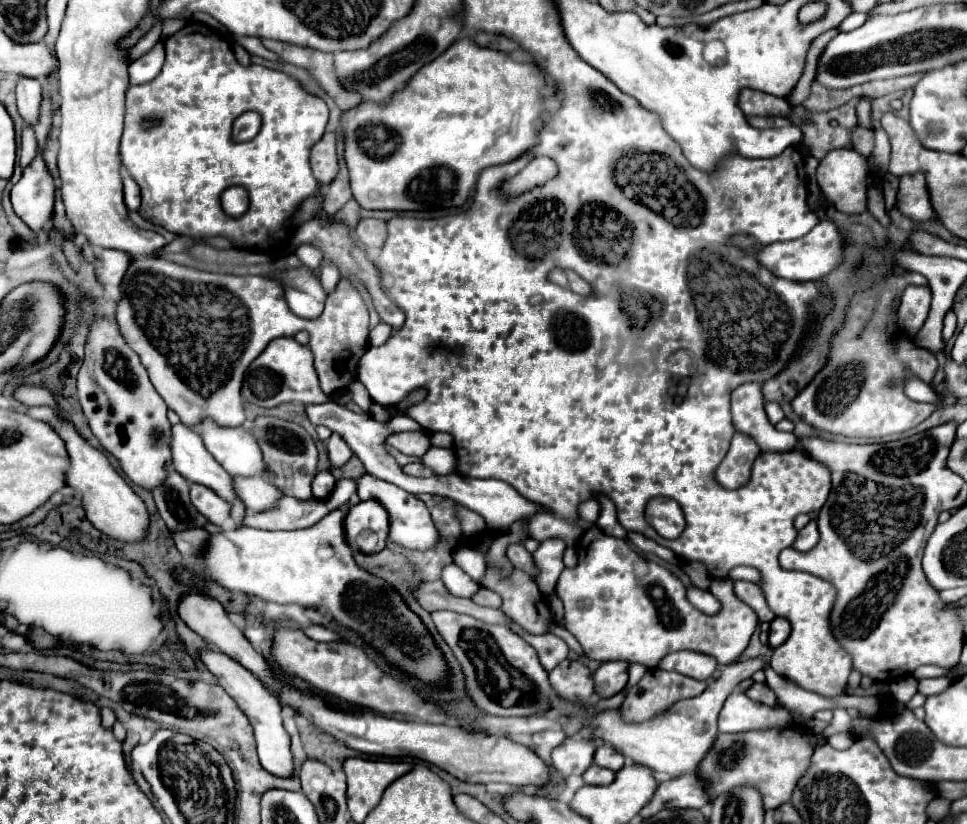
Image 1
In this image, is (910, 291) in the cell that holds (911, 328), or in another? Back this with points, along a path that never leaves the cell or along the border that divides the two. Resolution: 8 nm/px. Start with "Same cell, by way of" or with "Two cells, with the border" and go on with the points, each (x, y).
Same cell, by way of (910, 327)

